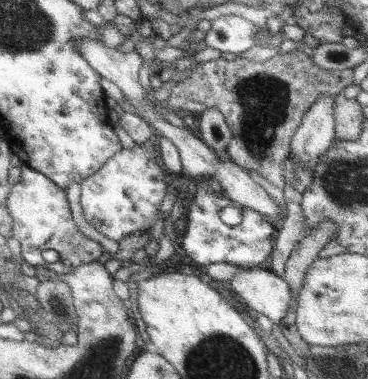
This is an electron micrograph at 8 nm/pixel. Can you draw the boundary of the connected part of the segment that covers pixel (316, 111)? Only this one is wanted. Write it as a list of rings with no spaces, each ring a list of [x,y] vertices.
[[[325,94],[304,113],[294,131],[291,156],[299,166],[312,167],[335,141],[333,98]]]

